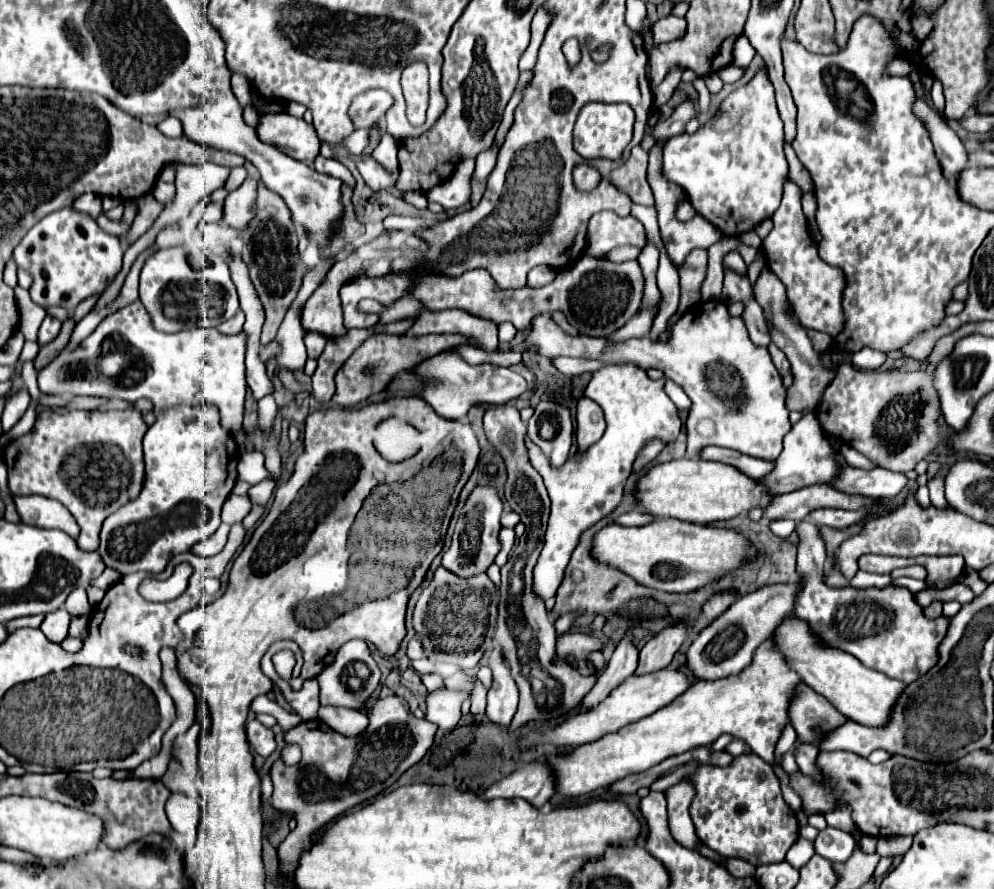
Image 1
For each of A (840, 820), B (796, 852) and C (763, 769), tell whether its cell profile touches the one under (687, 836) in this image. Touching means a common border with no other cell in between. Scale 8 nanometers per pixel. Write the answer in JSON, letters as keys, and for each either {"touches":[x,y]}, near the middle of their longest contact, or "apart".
{"A":"apart","B":"apart","C":{"touches":[689,809]}}

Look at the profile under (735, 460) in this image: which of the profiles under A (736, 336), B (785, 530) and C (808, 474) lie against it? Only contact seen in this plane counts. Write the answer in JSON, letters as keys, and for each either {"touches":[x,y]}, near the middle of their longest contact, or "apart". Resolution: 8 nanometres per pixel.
{"A":{"touches":[736,451]},"B":"apart","C":{"touches":[768,472]}}

